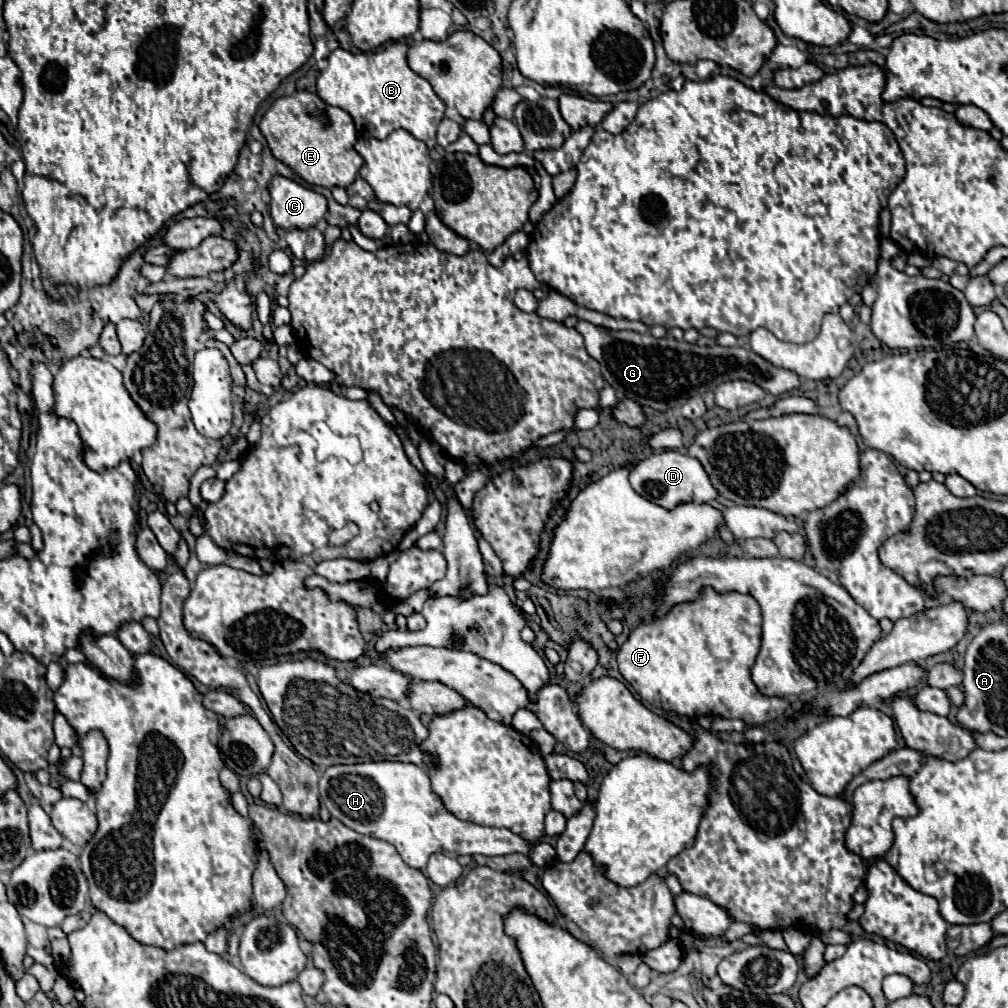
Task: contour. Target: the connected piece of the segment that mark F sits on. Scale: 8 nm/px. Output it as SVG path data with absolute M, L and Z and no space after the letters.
M706 588L704 594L686 604L674 606L662 620L646 622L630 632L628 640L618 650L618 668L624 680L638 692L642 702L650 702L662 710L674 710L678 714L698 718L698 716L722 716L744 720L748 728L764 726L766 722L778 718L788 708L788 702L778 696L762 696L750 678L750 668L756 660L760 648L762 616L760 606L750 594L718 594Z

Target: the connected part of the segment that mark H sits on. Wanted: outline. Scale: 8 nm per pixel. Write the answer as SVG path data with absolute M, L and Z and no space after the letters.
M366 762L352 766L330 766L320 778L320 798L328 812L348 828L390 842L410 868L426 870L426 862L432 854L442 852L448 856L458 854L484 854L504 856L524 852L540 868L550 866L556 860L556 850L550 844L530 846L526 840L510 832L508 828L488 828L472 822L458 820L446 812L444 804L430 788L426 768L404 762Z

